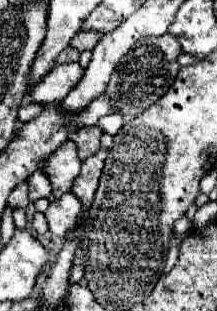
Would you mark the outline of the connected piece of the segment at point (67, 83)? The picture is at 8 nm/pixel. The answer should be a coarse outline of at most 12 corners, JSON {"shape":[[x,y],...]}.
{"shape":[[55,64],[29,94],[39,104],[61,102],[79,84],[85,68]]}

